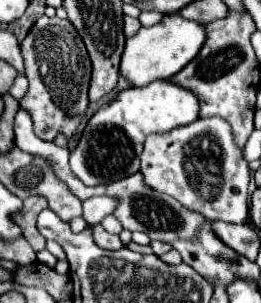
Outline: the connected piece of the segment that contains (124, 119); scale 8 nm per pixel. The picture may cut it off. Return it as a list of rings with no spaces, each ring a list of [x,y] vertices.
[[[156,80],[142,88],[126,88],[116,100],[104,104],[88,120],[78,144],[70,150],[70,168],[86,184],[110,184],[140,170],[144,140],[150,134],[166,134],[198,118],[198,98],[168,80]]]

